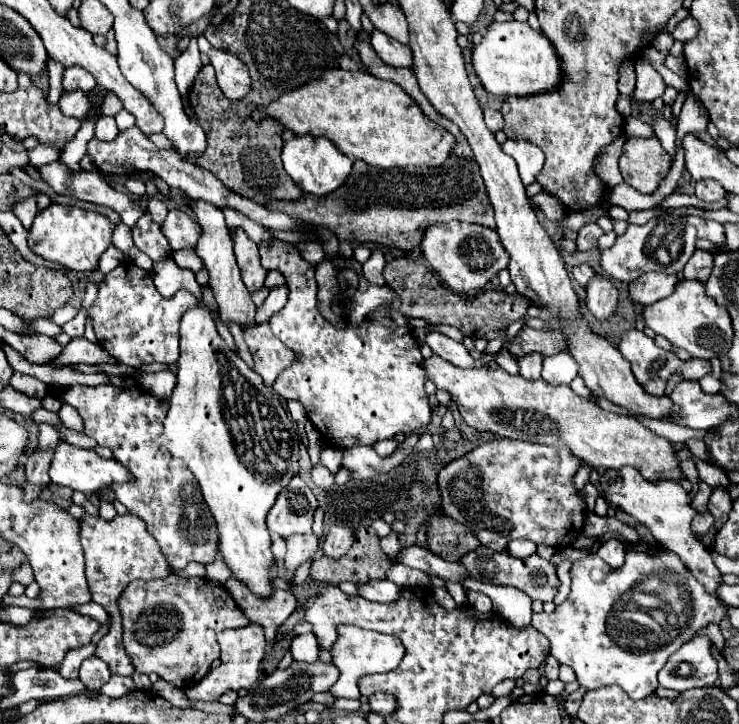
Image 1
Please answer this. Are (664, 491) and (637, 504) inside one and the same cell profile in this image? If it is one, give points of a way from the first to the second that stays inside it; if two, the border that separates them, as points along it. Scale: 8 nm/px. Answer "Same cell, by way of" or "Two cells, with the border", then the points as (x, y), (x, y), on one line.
Same cell, by way of (651, 503)

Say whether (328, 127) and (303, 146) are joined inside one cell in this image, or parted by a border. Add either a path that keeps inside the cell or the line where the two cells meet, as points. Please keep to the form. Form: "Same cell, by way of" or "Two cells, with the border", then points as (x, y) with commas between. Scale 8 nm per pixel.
Two cells, with the border (295, 136), (311, 135), (316, 139), (329, 139), (334, 145), (338, 146), (338, 149), (344, 155), (347, 155), (354, 161)

